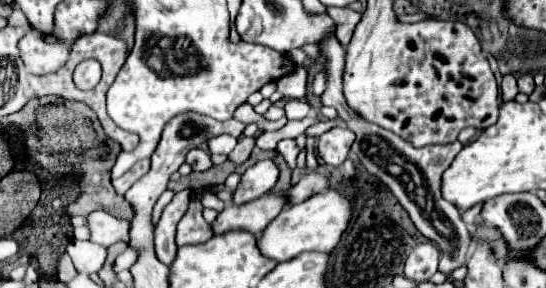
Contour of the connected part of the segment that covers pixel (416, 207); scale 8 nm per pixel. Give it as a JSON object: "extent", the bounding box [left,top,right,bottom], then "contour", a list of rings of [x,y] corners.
{"extent":[319,35,469,271],"contour":[[[327,35],[327,39],[319,41],[321,55],[325,57],[325,77],[327,77],[327,89],[321,95],[321,103],[335,107],[341,121],[345,121],[347,129],[355,133],[355,143],[351,151],[359,157],[361,165],[375,175],[381,183],[387,185],[387,189],[393,193],[393,197],[401,203],[401,207],[409,213],[415,227],[431,241],[437,243],[437,247],[443,251],[439,271],[451,271],[455,267],[461,267],[465,263],[465,251],[467,251],[467,237],[469,231],[465,223],[461,221],[459,209],[455,205],[443,201],[439,197],[439,177],[443,175],[443,169],[451,165],[455,155],[461,151],[461,143],[455,141],[451,145],[425,145],[425,147],[411,147],[407,141],[397,137],[395,133],[381,129],[379,125],[373,125],[369,121],[363,121],[355,111],[347,107],[341,93],[341,73],[343,73],[343,57],[345,47],[337,41],[335,35]]]}

